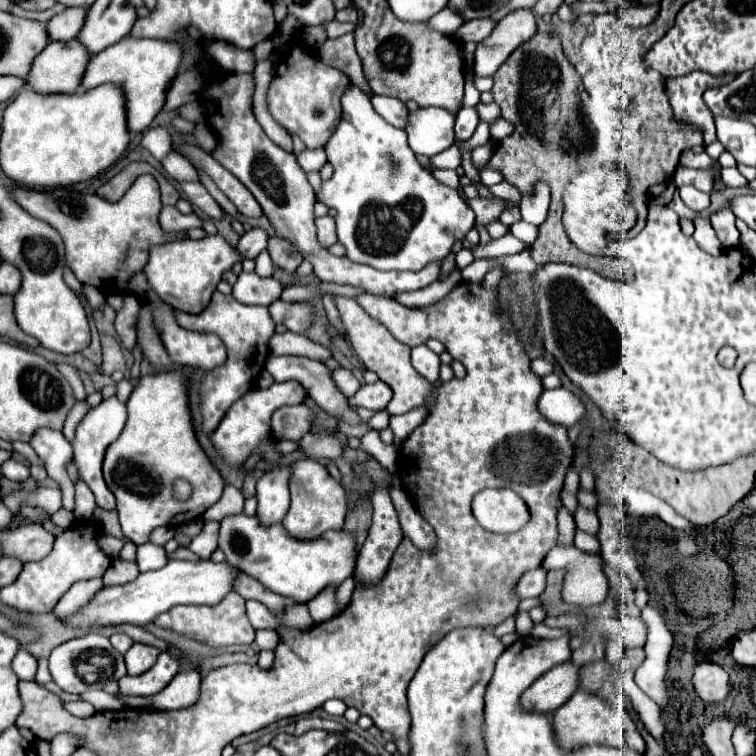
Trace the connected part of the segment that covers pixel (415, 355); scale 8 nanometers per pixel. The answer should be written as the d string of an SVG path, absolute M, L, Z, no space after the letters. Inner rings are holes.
M420 345L420 347L414 347L412 349L412 365L414 369L426 377L428 381L438 381L438 373L440 373L440 357L430 351L428 347Z

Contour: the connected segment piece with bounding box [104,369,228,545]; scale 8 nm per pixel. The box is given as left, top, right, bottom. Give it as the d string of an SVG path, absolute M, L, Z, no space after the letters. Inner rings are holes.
M186 369L144 375L126 403L126 427L106 449L104 479L108 487L114 487L122 531L136 545L148 543L150 533L156 527L174 527L186 519L202 517L204 511L220 499L228 485L194 433L188 379L190 373ZM176 479L186 479L192 485L192 495L186 501L174 497Z

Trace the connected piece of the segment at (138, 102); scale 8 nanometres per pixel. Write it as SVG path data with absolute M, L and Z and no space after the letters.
M124 37L116 45L100 51L88 63L82 87L92 89L102 83L116 83L126 91L126 111L128 111L128 127L130 131L144 131L152 119L162 111L166 103L166 91L172 85L180 63L182 53L180 45L164 39L148 39L148 37Z

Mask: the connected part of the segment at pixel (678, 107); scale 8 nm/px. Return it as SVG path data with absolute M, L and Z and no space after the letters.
M688 73L684 77L678 77L676 81L666 81L668 97L670 97L676 117L702 127L706 145L716 141L716 129L714 129L712 113L708 108L704 108L702 93L708 87L716 87L720 83L730 83L732 79L734 79L734 75L708 77L708 73Z

